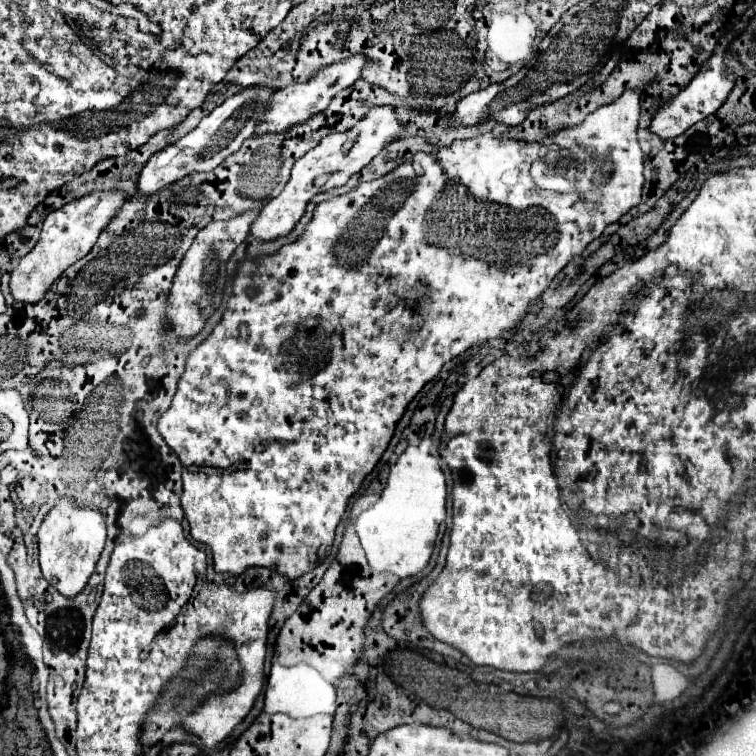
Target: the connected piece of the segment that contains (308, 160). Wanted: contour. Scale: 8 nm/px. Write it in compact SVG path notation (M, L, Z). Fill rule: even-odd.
M377 106L371 108L369 116L361 120L357 126L353 126L349 132L329 134L329 138L323 138L317 148L309 150L309 154L305 154L295 162L291 170L291 178L283 188L283 192L277 198L269 200L259 212L259 216L255 218L255 222L251 224L251 236L261 242L271 242L279 236L291 234L291 230L301 220L307 204L315 194L343 186L353 174L361 172L361 168L367 166L367 162L373 160L379 154L379 150L385 148L385 144L391 142L391 138L399 132L403 132L403 126L397 122L395 110L391 106ZM319 178L323 178L325 184L321 186L315 184Z

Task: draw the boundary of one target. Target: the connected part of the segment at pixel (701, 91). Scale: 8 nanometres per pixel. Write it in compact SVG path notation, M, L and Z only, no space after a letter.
M721 40L715 46L711 58L707 62L703 62L701 70L693 76L693 80L683 90L679 90L679 94L671 96L667 102L659 102L659 108L657 108L657 112L649 124L649 130L653 134L657 134L663 140L669 140L669 138L683 134L687 128L691 128L699 120L705 120L707 116L715 114L715 110L729 96L729 90L733 88L733 82L735 82L735 76L731 76L723 70L723 54L725 54L725 48L723 48L723 40Z

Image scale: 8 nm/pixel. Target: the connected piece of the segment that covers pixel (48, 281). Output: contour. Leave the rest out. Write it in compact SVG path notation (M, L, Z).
M115 190L113 192L93 192L93 194L89 194L77 202L69 202L61 210L51 212L45 218L37 246L25 258L21 258L17 268L11 272L9 286L11 286L13 298L17 302L37 304L49 292L53 282L69 266L73 266L77 260L81 260L83 256L89 254L89 250L93 248L93 244L99 238L99 232L117 214L119 206L125 200L127 200L127 196L121 192L115 192Z

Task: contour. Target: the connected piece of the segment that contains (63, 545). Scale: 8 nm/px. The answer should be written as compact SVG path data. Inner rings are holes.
M61 498L59 504L47 514L45 522L39 530L39 562L45 580L65 598L75 598L91 574L95 572L95 564L105 546L105 520L97 510L91 508L75 508L73 500Z

